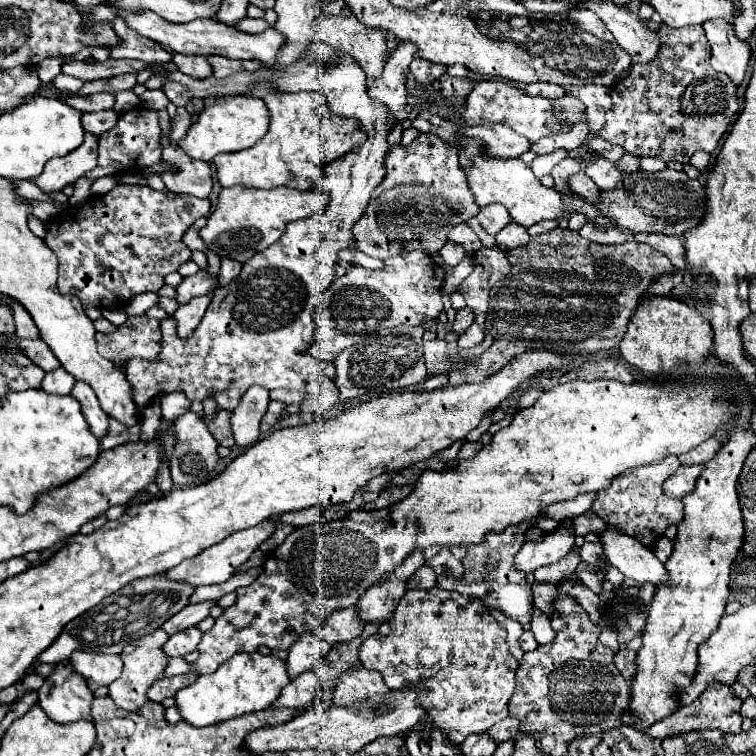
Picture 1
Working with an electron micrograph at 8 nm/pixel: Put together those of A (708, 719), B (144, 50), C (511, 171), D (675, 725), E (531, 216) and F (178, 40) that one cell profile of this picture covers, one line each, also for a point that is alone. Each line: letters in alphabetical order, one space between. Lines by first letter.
A D
B
C E
F

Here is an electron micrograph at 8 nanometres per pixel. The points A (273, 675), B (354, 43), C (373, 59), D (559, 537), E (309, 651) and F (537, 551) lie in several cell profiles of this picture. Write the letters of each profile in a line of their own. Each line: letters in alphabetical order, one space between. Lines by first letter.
A
B C
D F
E

